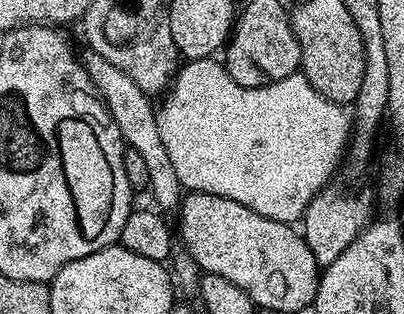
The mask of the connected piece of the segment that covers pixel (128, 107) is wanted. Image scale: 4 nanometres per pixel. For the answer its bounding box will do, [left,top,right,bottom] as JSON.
[83,51,183,210]

